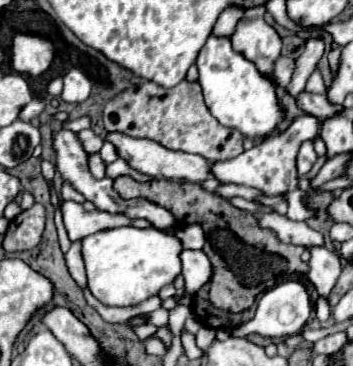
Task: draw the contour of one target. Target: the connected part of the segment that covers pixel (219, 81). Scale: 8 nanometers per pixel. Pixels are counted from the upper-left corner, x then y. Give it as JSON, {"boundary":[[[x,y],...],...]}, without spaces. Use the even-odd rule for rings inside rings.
{"boundary":[[[210,35],[198,53],[196,65],[200,71],[198,83],[202,85],[206,107],[222,125],[238,129],[244,137],[262,139],[270,135],[282,121],[284,111],[280,107],[280,101],[276,99],[274,85],[258,73],[254,63],[232,49],[230,37]]]}

